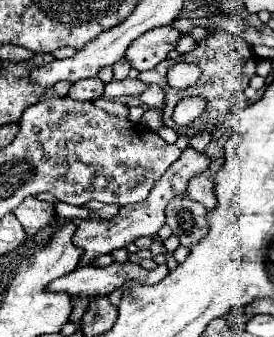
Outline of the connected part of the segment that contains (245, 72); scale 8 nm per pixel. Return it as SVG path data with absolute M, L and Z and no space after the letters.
M210 29L210 35L206 41L200 41L198 47L192 51L192 53L184 53L178 57L178 61L186 61L186 63L194 63L202 69L202 75L198 79L198 83L194 87L188 87L188 89L172 89L168 83L166 83L166 71L170 65L174 65L174 61L164 61L160 63L158 67L154 67L152 71L144 71L140 73L140 81L144 83L154 83L154 85L160 85L164 91L166 91L166 99L164 99L164 107L162 107L162 117L164 117L164 125L168 125L170 129L174 129L178 135L194 135L194 133L200 133L200 131L194 131L194 127L180 127L172 121L172 113L174 113L174 107L178 101L182 101L184 97L202 97L206 101L206 113L200 117L200 123L202 125L216 125L218 121L222 121L222 117L238 103L238 101L246 101L244 97L244 89L248 87L250 79L256 75L256 61L254 61L254 53L250 47L246 47L244 43L240 45L226 45L226 31L218 31L218 29Z

